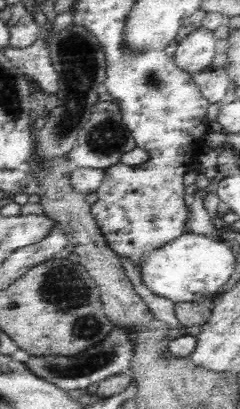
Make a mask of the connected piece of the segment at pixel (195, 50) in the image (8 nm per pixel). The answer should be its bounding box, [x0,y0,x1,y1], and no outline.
[174,26,216,74]

